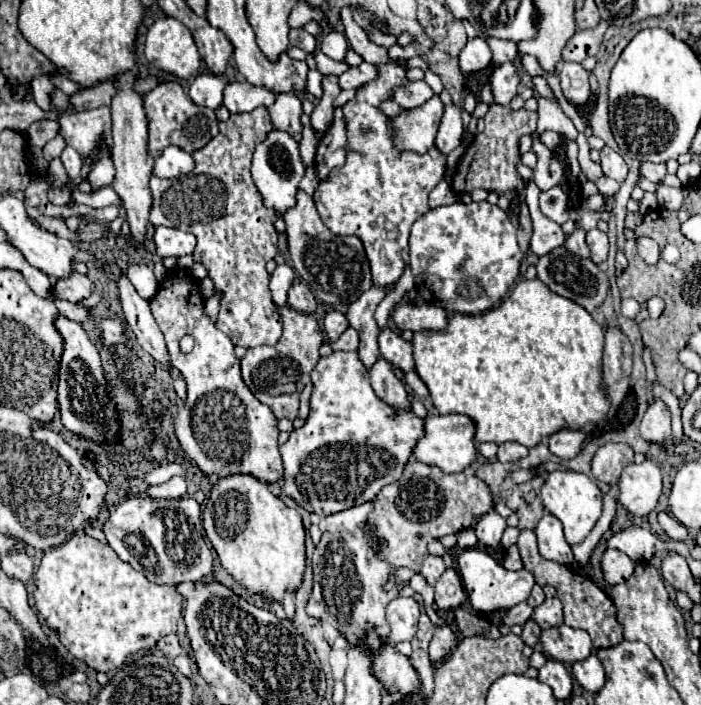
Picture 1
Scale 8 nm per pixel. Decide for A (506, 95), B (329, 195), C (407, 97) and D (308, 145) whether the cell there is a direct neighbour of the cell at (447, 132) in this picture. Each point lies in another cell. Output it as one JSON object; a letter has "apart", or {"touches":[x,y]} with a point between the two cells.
{"A":"apart","B":{"touches":[439,150]},"C":"apart","D":"apart"}

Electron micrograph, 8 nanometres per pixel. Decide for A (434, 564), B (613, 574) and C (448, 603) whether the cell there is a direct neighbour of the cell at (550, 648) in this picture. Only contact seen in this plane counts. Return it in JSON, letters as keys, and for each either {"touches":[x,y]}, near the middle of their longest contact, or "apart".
{"A":"apart","B":"apart","C":"apart"}

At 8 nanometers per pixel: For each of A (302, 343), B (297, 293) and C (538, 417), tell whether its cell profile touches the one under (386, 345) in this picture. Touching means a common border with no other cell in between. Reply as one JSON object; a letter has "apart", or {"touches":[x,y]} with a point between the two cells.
{"A":"apart","B":"apart","C":{"touches":[413,354]}}

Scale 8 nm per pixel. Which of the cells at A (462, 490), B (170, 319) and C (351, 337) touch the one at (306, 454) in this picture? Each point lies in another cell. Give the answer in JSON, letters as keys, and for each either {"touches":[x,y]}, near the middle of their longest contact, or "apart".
{"A":{"touches":[392,482]},"B":{"touches":[281,462]},"C":{"touches":[345,350]}}

